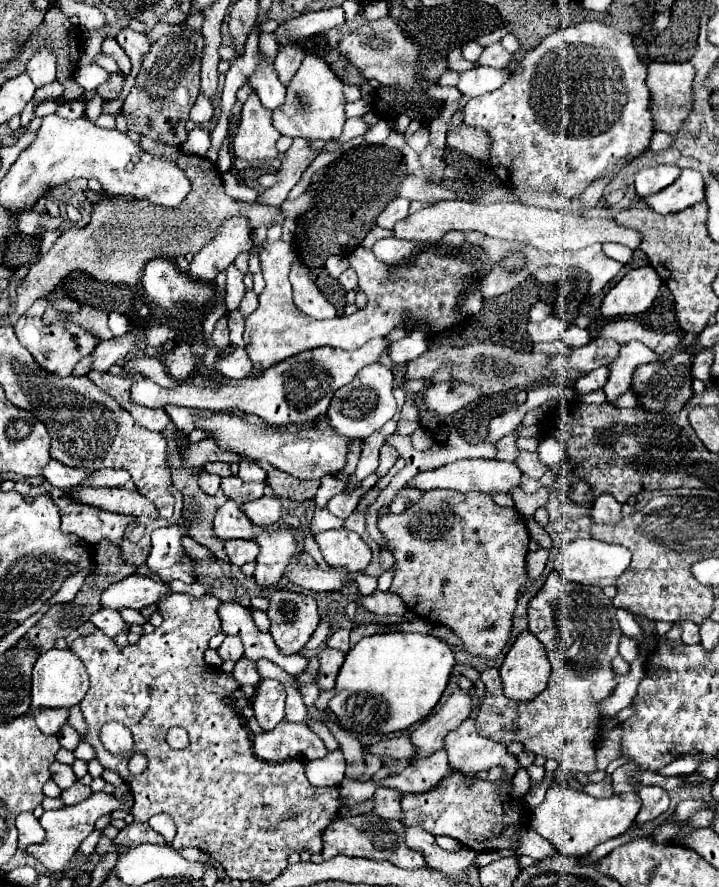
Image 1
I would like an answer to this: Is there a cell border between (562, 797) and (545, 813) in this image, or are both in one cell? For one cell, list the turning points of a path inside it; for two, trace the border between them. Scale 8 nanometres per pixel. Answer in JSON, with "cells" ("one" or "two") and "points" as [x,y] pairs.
{"cells":"one","points":[[552,803]]}

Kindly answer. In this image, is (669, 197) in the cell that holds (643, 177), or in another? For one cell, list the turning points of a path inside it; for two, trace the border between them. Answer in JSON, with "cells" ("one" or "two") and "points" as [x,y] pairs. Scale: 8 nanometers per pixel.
{"cells":"two","points":[[640,198],[657,194],[660,190],[664,190],[664,188],[673,184],[680,177],[682,169]]}

